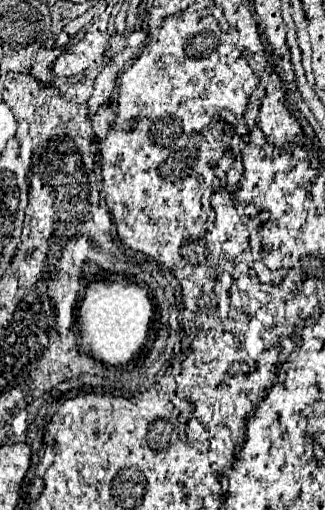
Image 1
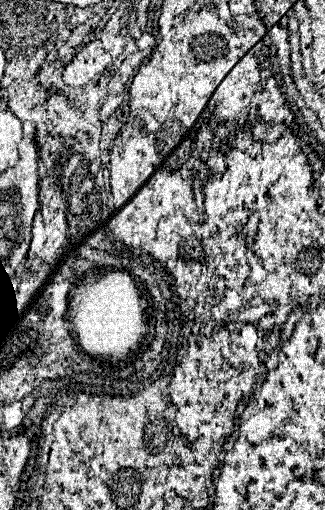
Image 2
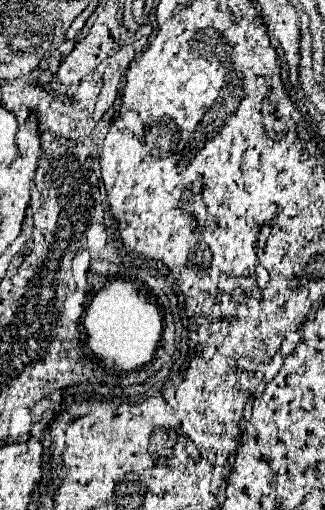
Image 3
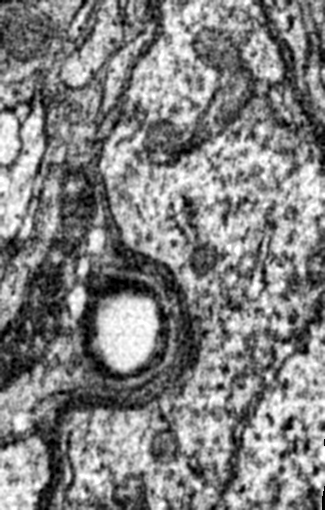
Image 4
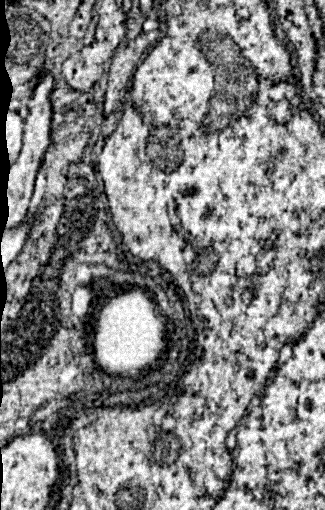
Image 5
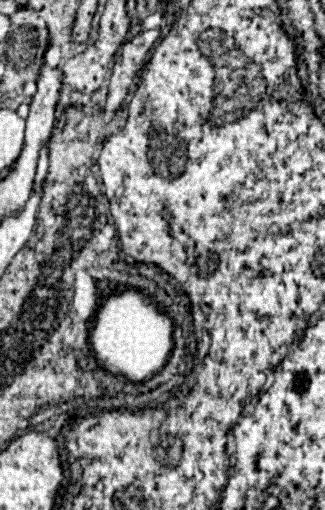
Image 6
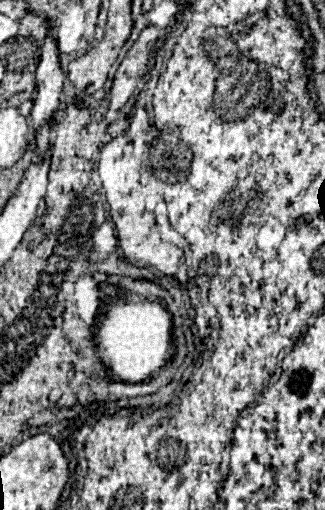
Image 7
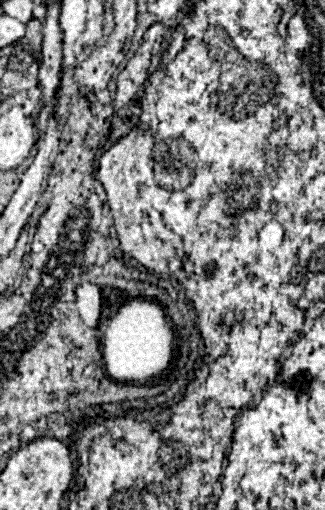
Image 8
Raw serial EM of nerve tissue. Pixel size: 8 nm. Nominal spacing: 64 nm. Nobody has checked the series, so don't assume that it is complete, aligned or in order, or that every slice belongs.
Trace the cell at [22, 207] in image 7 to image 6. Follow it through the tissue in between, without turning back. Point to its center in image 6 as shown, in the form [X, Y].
[13, 233]

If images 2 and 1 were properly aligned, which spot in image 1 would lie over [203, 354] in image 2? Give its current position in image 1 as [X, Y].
[208, 358]

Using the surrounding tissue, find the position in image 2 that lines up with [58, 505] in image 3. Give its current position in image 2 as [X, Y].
[53, 501]

